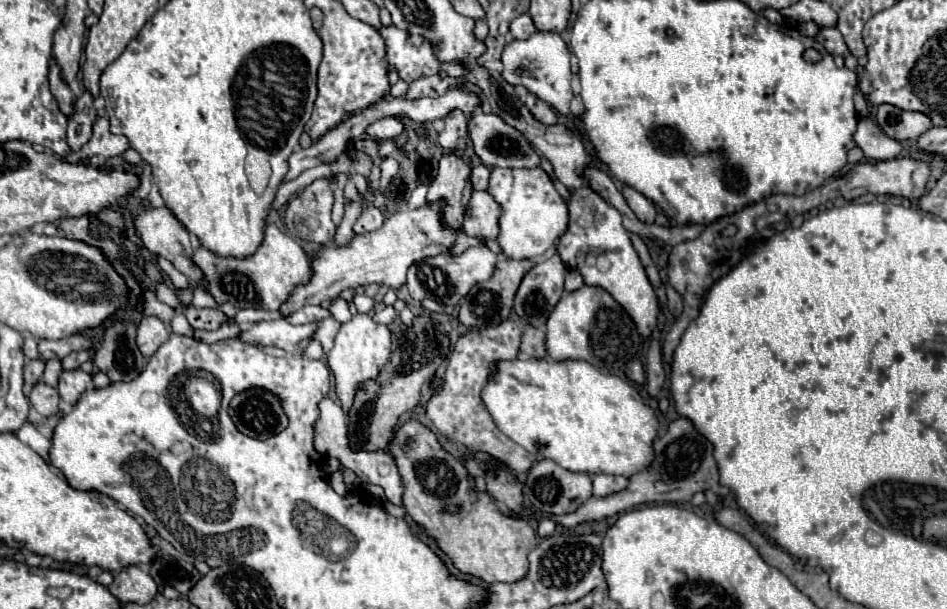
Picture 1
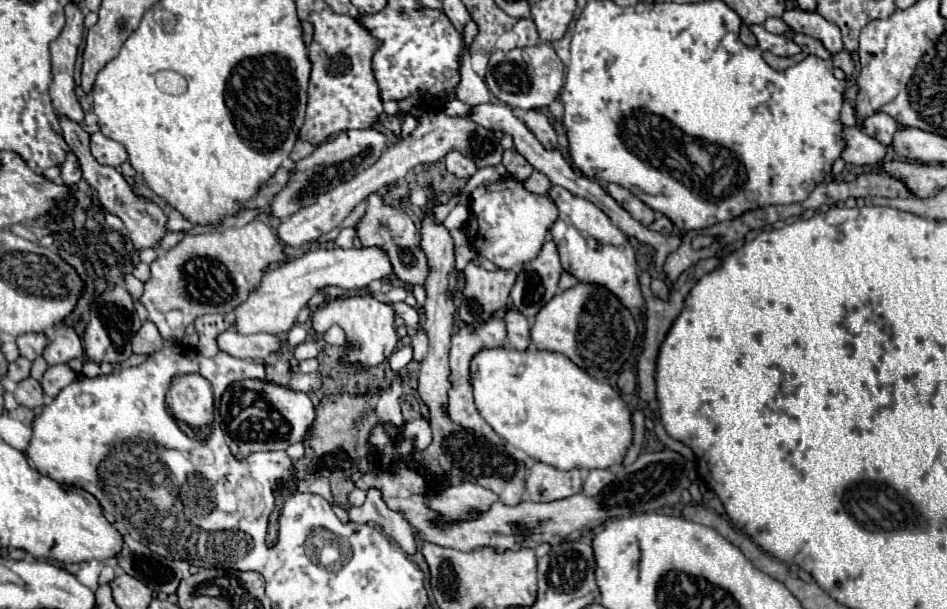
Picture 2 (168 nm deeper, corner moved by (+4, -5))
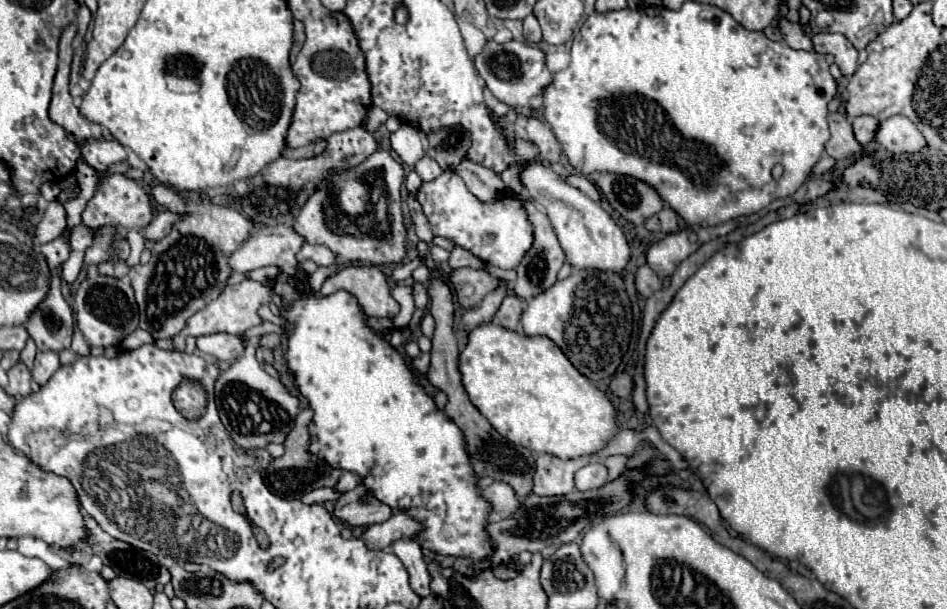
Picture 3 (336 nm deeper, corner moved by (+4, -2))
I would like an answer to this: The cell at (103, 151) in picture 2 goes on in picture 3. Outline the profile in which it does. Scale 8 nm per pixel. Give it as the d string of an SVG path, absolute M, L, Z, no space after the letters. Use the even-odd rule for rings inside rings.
M89 140L83 148L83 162L95 170L103 170L111 164L127 160L125 148L117 140Z

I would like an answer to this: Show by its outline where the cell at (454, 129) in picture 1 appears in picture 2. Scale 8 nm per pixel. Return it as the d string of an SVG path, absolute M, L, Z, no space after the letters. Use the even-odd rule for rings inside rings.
M451 149L447 155L445 155L445 165L447 165L447 171L453 173L455 177L461 177L461 179L469 179L477 167L475 163L471 163L471 159L467 159L465 155L461 155L457 149Z

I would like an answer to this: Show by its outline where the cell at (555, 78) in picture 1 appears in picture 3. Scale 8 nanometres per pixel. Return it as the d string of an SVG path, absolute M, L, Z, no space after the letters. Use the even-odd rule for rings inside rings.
M489 40L483 52L475 56L475 68L479 76L485 80L491 94L513 108L527 106L529 98L535 94L541 94L547 88L547 84L551 84L551 76L553 76L547 70L545 54L539 48L527 46L525 42L515 42L515 40L505 44L497 44L495 40Z

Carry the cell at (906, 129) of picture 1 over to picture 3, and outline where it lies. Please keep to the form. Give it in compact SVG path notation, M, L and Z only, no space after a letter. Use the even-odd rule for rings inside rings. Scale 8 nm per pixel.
M857 116L853 120L853 132L859 144L867 144L875 138L875 128L879 126L879 120L873 116Z

